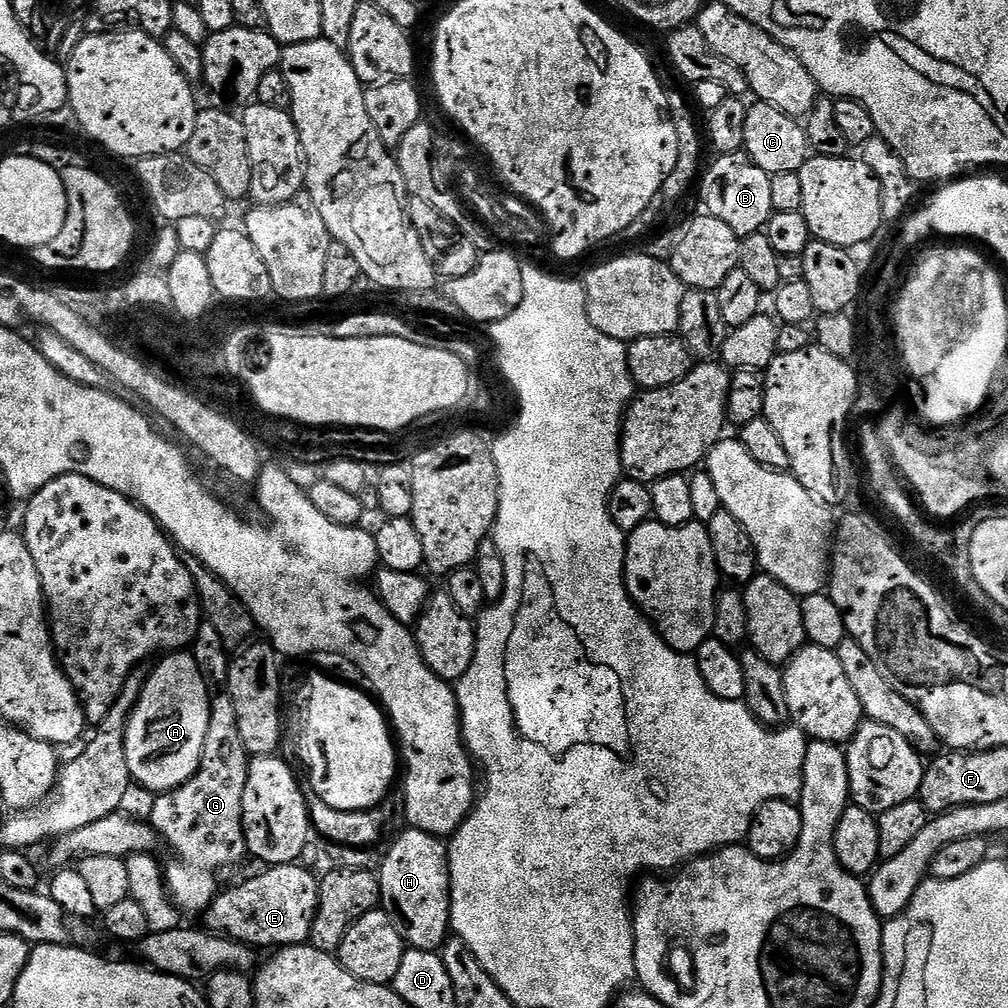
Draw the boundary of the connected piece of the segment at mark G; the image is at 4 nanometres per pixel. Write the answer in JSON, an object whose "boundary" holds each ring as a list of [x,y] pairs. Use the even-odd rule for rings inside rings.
{"boundary":[[[220,690],[220,693],[212,696],[210,726],[206,730],[206,742],[202,746],[202,758],[196,773],[172,792],[159,793],[150,817],[157,837],[163,843],[165,840],[176,855],[163,869],[163,878],[172,903],[181,913],[203,913],[217,892],[221,891],[220,871],[246,860],[248,847],[244,841],[242,826],[242,794],[246,790],[249,759],[248,751],[242,746],[242,734],[238,734],[238,714],[234,714],[234,702],[228,697],[227,691]]]}

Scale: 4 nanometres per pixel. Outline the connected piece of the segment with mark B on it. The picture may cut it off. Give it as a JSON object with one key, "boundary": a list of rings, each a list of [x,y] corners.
{"boundary":[[[743,151],[725,152],[715,158],[717,160],[709,168],[707,165],[698,184],[700,200],[704,203],[703,211],[716,218],[718,222],[726,222],[726,226],[730,226],[730,230],[734,230],[734,234],[741,238],[765,231],[773,213],[770,202],[772,177]]]}

